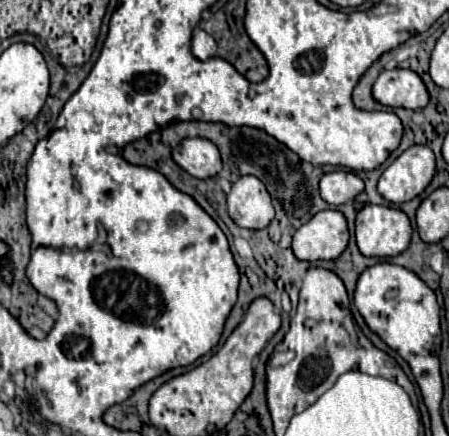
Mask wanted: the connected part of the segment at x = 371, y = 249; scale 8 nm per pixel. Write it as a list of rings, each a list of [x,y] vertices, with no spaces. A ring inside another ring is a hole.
[[[365,205],[357,213],[355,237],[365,257],[395,257],[409,247],[411,221],[399,209]]]

